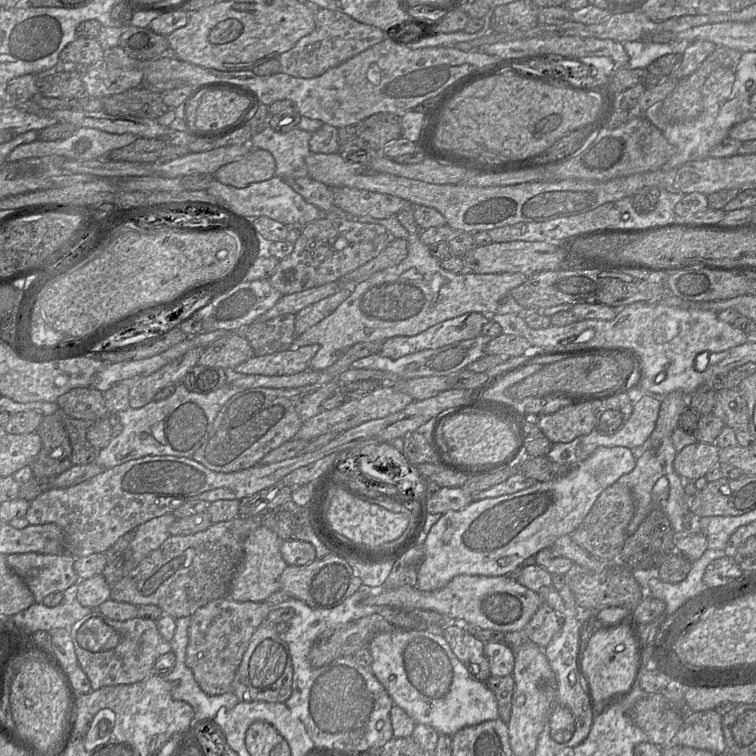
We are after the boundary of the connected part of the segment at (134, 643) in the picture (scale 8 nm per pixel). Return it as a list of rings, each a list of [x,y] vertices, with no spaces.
[[[98,610],[77,621],[69,632],[78,664],[89,678],[92,690],[142,681],[152,674],[156,661],[172,651],[171,643],[161,637],[156,623],[140,618],[116,621]]]

